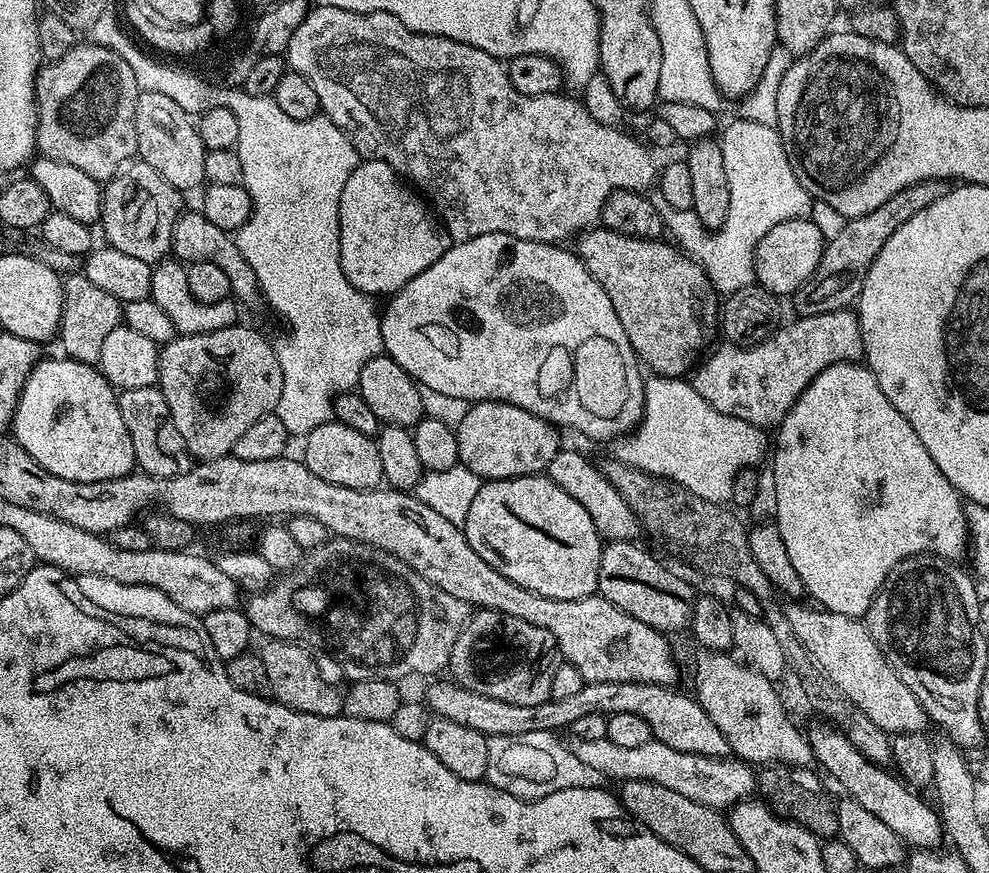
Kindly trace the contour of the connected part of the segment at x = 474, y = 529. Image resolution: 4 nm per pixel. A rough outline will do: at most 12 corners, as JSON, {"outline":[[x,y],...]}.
{"outline":[[547,475],[481,483],[466,542],[546,598],[597,595],[602,541]]}

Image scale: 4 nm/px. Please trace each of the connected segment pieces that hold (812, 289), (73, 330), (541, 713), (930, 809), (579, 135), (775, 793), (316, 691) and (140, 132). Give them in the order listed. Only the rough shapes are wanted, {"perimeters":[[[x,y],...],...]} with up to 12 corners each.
{"perimeters":[[[927,180],[845,219],[794,293],[800,316],[855,305],[882,246],[950,191]],[[83,274],[65,275],[63,355],[99,365],[121,327],[121,302]],[[436,678],[426,703],[483,736],[571,729],[585,714],[638,714],[653,740],[727,757],[695,695],[585,682],[571,698],[514,706]],[[839,727],[806,732],[843,795],[913,849],[939,849],[937,809]],[[313,7],[286,64],[456,242],[564,242],[653,153],[486,50]],[[761,767],[758,792],[782,820],[816,837],[838,833],[821,773]],[[269,639],[259,649],[272,696],[315,716],[344,710],[341,689],[305,645]],[[163,94],[136,103],[139,159],[181,194],[205,183],[193,117]]]}

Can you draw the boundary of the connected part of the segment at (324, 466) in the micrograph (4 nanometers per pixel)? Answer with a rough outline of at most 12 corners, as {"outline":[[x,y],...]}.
{"outline":[[333,418],[303,437],[303,462],[350,490],[381,487],[373,437]]}

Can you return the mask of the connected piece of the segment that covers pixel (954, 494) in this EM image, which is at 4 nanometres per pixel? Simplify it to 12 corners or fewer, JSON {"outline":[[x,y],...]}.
{"outline":[[863,363],[778,426],[805,593],[867,617],[899,560],[960,562],[965,501]]}

